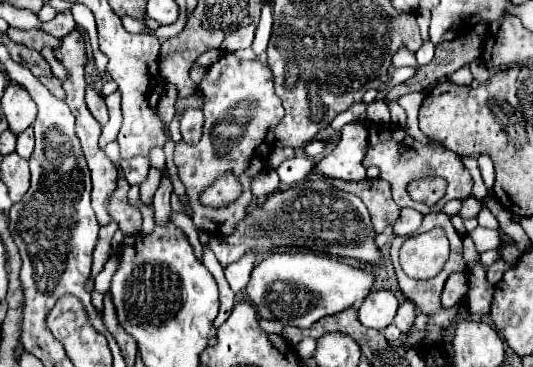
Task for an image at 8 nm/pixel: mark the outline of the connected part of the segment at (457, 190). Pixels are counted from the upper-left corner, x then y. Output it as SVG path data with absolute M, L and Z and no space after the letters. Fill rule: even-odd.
M372 124L370 126L370 130L368 130L368 152L366 152L366 164L364 166L366 168L368 166L378 166L380 168L380 178L390 182L392 198L394 198L394 202L398 206L410 206L410 208L420 210L422 214L440 212L440 208L448 200L464 200L464 198L468 198L472 194L472 176L470 176L470 172L464 168L464 164L460 162L460 158L454 152L450 152L446 148L438 148L438 146L420 144L414 138L410 138L402 126L394 126L394 124L390 124L390 126ZM426 176L440 176L440 178L444 178L448 182L446 194L434 206L414 202L408 196L408 190L406 190L406 186L412 180L426 178Z

